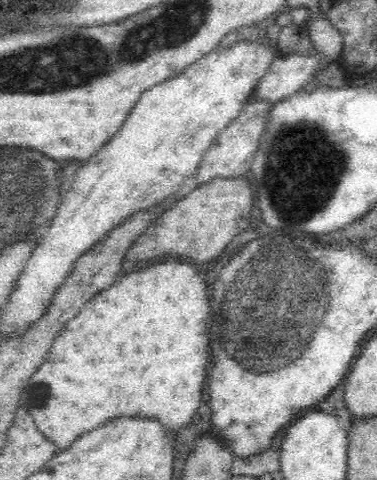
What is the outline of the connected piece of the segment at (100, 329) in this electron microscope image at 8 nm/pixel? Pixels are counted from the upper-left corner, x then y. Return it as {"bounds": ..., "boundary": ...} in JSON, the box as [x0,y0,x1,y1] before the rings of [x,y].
{"bounds":[19,253,209,447],"boundary":[[[167,253],[165,258],[159,258],[157,262],[139,268],[139,270],[129,270],[127,274],[123,274],[117,282],[113,282],[111,286],[95,292],[93,296],[89,296],[89,300],[79,308],[79,312],[75,312],[75,316],[71,320],[65,322],[65,326],[57,332],[57,336],[53,338],[53,344],[47,350],[47,356],[43,356],[43,362],[35,368],[35,372],[31,374],[29,382],[21,388],[19,399],[19,407],[24,407],[33,415],[35,422],[38,424],[39,430],[44,432],[51,440],[65,447],[71,444],[81,432],[85,432],[87,428],[103,422],[105,418],[117,416],[117,414],[135,414],[135,412],[159,412],[163,416],[163,420],[167,420],[167,424],[171,426],[184,426],[187,424],[187,418],[195,412],[197,404],[199,404],[199,390],[205,382],[205,364],[209,360],[209,340],[205,336],[205,322],[209,316],[209,294],[207,294],[207,284],[205,280],[199,276],[199,270],[181,260],[179,256],[173,253]]]}

